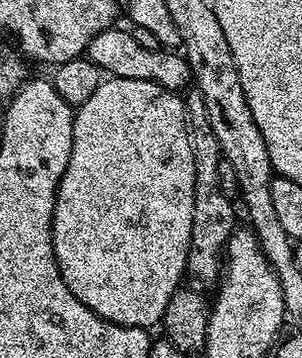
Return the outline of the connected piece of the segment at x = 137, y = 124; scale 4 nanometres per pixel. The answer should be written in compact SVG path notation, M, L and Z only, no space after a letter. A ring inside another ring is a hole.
M109 77L102 80L99 91L87 99L87 103L76 106L73 119L73 146L71 159L67 163L67 171L63 171L63 179L57 188L55 211L53 212L53 250L59 271L63 275L63 283L95 315L113 325L139 327L146 331L152 325L162 324L167 303L171 303L171 295L182 284L189 263L189 244L191 243L191 227L193 226L193 208L195 207L195 159L191 155L189 142L189 123L187 105L180 101L178 94L172 89L164 89L143 79L123 79Z

